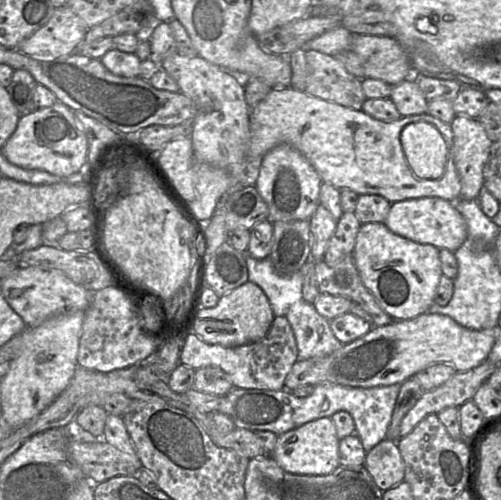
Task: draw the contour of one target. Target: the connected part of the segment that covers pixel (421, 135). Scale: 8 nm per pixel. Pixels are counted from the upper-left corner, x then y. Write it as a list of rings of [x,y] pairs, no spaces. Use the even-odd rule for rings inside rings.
[[[429,123],[408,125],[401,135],[409,166],[420,178],[438,179],[447,163],[447,145],[439,131]]]

